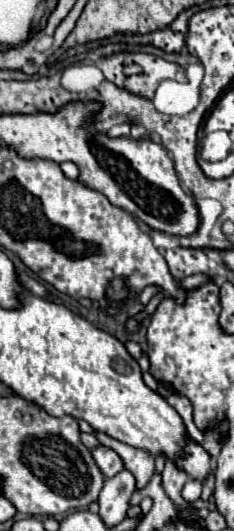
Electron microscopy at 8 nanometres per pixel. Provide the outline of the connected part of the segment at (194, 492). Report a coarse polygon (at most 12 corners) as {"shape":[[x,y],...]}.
{"shape":[[190,479],[182,489],[184,501],[200,497],[202,483]]}

